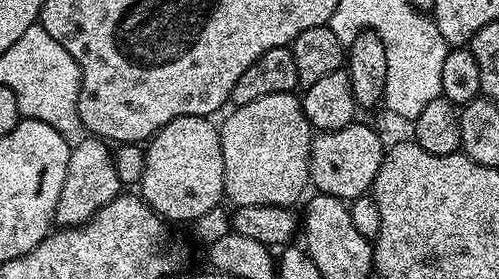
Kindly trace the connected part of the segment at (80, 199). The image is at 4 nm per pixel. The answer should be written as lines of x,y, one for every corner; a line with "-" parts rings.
86,137
72,144
67,177
63,177
63,189
59,189
59,205
53,222
61,229
81,227
122,191
123,184
119,181
119,173
115,173
110,144
103,139

